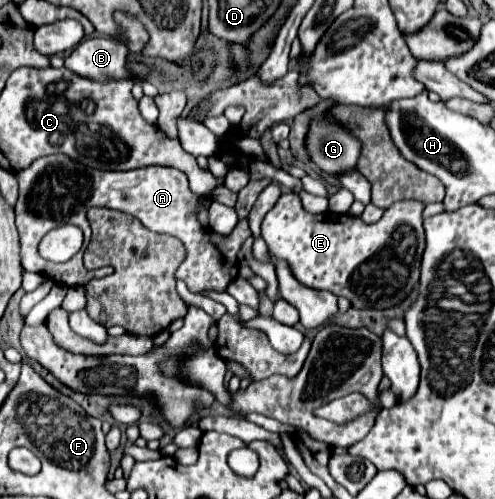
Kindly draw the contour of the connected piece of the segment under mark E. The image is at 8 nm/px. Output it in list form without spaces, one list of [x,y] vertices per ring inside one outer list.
[[[286,193],[266,213],[262,221],[262,239],[278,259],[284,259],[290,265],[294,277],[306,287],[324,289],[334,295],[342,295],[356,309],[388,309],[392,305],[398,305],[402,299],[406,299],[408,293],[418,285],[420,259],[426,245],[424,229],[422,229],[422,211],[424,211],[424,203],[420,201],[412,201],[412,199],[400,201],[390,205],[380,221],[366,225],[360,217],[338,215],[330,211],[312,215],[304,211],[300,197],[296,193]]]

